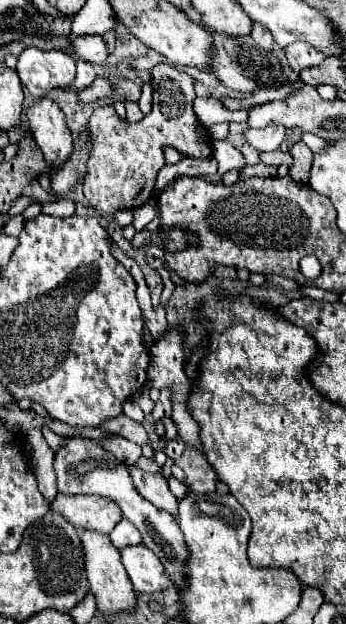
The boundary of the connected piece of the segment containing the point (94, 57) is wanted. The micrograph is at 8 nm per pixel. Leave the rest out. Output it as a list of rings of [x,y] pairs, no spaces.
[[[83,35],[71,39],[71,53],[89,63],[103,63],[107,59],[105,41],[101,35]]]

